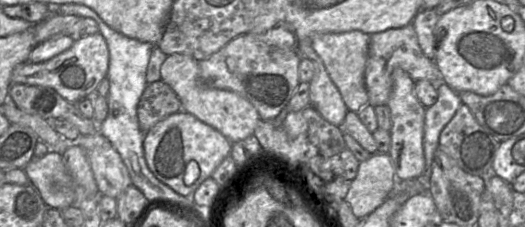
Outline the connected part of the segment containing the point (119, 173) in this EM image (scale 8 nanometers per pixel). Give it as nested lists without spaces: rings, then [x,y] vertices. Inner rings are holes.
[[[100,132],[80,134],[71,144],[84,149],[101,195],[117,199],[132,184],[120,155]]]

